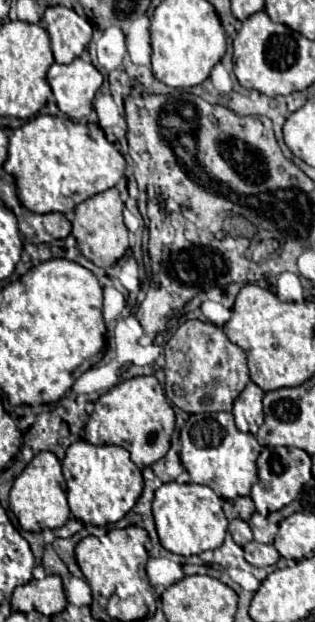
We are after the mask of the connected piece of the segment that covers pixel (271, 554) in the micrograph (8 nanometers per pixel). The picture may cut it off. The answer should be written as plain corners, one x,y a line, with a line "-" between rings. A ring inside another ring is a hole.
257,541
247,543
243,549
245,549
245,559
255,567
275,565
281,557
273,545
265,545
265,543
257,543

